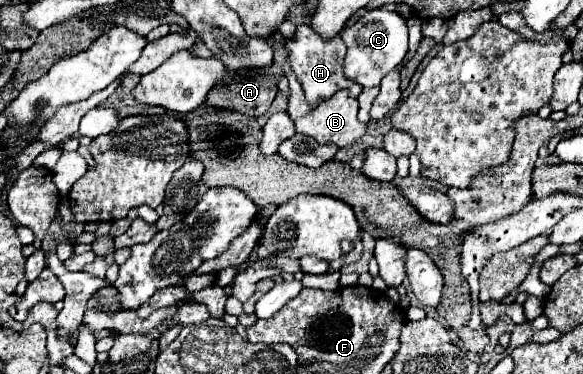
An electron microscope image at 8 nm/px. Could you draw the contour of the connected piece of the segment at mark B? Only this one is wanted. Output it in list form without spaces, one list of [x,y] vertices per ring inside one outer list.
[[[276,43],[274,45],[274,63],[278,67],[282,67],[284,75],[288,77],[288,83],[290,83],[290,99],[288,99],[288,109],[286,113],[290,115],[290,119],[294,121],[296,125],[296,131],[302,133],[302,135],[308,135],[308,137],[314,137],[318,143],[336,143],[338,147],[350,147],[356,139],[360,139],[366,131],[366,123],[360,123],[358,121],[358,101],[354,97],[348,95],[348,91],[338,91],[336,95],[332,95],[330,99],[324,99],[320,101],[316,107],[312,107],[306,97],[304,97],[304,91],[300,87],[300,83],[296,81],[296,75],[289,64],[288,56],[284,45]]]

